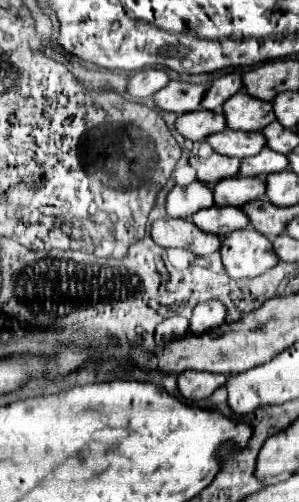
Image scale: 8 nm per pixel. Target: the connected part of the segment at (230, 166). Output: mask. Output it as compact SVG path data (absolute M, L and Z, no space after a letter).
M212 153L210 157L198 157L192 155L188 159L190 167L194 167L196 171L196 179L208 185L218 183L220 179L228 179L228 177L236 177L238 169L240 169L240 159L232 159L232 157L224 157L218 153Z

